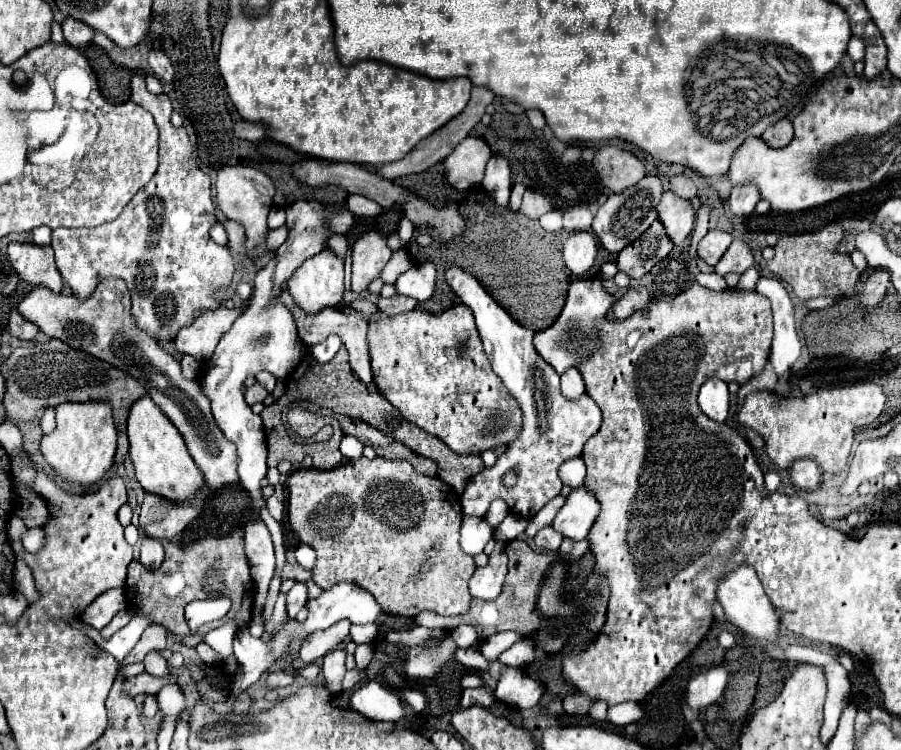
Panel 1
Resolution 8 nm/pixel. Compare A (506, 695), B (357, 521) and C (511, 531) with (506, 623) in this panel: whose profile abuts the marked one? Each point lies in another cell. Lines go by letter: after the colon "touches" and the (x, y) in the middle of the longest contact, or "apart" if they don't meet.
A: apart
B: touches (446, 615)
C: touches (511, 540)

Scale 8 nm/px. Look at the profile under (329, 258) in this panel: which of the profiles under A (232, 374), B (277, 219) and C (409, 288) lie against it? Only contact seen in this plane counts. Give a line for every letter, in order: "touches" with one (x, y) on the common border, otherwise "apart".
A: touches (302, 263)
B: apart
C: apart

